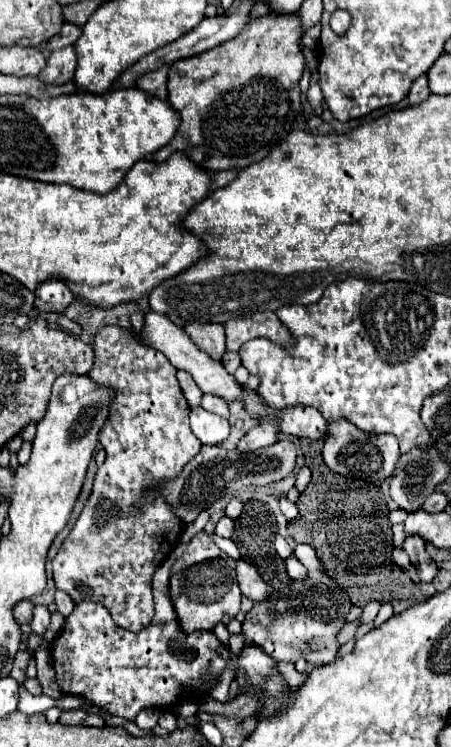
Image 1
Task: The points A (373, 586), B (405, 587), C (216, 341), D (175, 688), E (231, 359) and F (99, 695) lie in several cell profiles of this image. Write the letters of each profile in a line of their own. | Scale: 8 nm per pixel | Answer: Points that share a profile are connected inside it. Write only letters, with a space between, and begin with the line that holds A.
A B
C
D F
E

